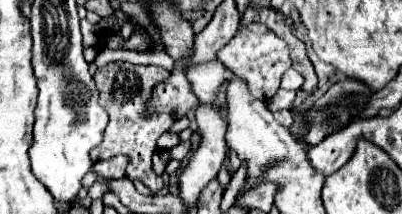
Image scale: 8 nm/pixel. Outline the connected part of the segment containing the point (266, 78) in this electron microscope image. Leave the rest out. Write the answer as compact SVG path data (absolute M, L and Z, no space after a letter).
M257 21L257 25L253 25L253 29L249 29L249 33L237 31L233 41L229 41L229 45L225 45L217 53L217 59L227 69L231 69L237 77L245 79L245 83L249 87L249 93L253 97L261 99L261 101L269 101L277 93L281 75L291 67L291 57L289 57L287 43L259 21Z

